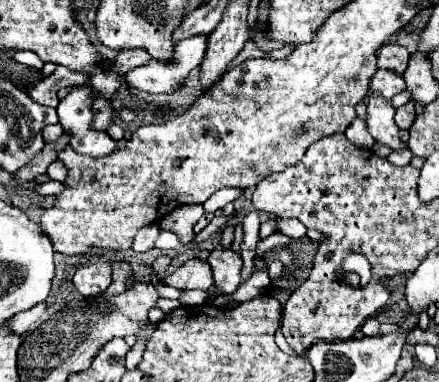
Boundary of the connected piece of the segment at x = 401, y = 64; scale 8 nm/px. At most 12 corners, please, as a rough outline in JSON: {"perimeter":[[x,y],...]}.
{"perimeter":[[387,43],[379,49],[379,69],[401,75],[411,55],[405,47]]}

